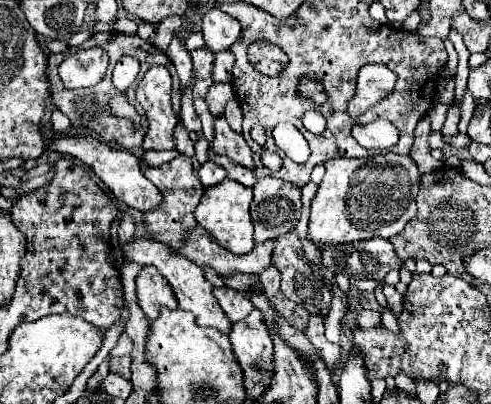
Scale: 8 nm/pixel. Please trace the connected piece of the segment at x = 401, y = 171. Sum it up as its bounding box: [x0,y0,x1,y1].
[307,155,421,249]

